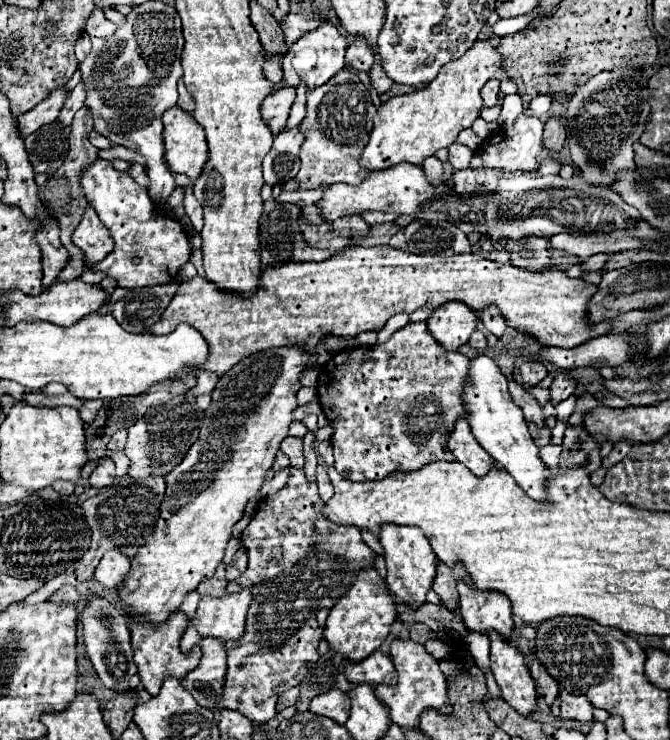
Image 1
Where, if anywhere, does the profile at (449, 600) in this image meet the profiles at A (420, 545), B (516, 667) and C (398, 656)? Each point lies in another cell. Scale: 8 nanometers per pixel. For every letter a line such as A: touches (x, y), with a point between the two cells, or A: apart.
A: touches (433, 577)
B: apart
C: apart

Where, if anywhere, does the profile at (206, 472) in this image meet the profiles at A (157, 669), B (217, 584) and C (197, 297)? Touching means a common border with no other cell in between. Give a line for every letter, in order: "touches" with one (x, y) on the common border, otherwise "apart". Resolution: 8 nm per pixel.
A: touches (151, 622)
B: touches (211, 577)
C: touches (269, 349)

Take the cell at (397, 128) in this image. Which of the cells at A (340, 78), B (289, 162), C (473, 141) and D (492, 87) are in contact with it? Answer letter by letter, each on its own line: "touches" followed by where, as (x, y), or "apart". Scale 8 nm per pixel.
A: touches (366, 144)
B: apart
C: touches (460, 132)
D: touches (482, 87)

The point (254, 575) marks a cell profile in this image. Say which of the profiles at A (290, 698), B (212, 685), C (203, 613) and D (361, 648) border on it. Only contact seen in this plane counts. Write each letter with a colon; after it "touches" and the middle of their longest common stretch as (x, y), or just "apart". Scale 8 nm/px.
A: touches (281, 694)
B: touches (225, 674)
C: touches (245, 616)
D: touches (351, 585)

